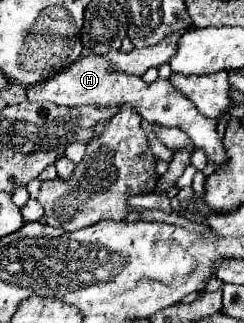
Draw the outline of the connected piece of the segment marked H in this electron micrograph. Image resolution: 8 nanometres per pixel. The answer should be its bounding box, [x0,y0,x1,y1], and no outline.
[27,55,227,169]

